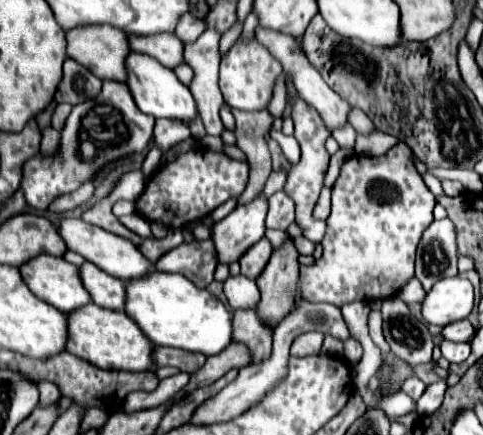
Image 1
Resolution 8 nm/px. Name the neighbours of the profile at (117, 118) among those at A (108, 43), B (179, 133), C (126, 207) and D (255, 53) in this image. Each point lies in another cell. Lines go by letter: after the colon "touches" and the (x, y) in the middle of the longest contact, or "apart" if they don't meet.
A: touches (113, 80)
B: touches (153, 128)
C: apart
D: apart

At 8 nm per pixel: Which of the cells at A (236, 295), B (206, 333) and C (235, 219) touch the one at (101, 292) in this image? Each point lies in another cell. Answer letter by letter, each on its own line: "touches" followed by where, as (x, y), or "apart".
A: apart
B: touches (126, 296)
C: apart

